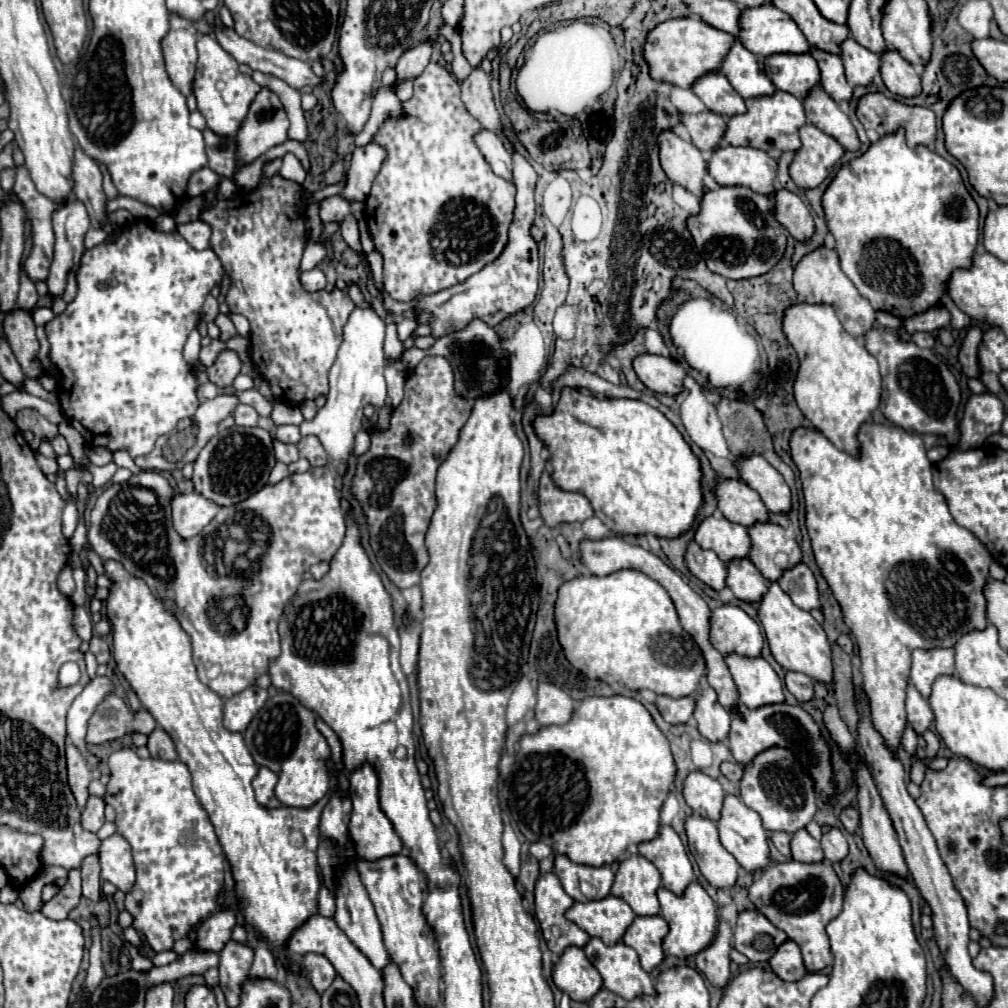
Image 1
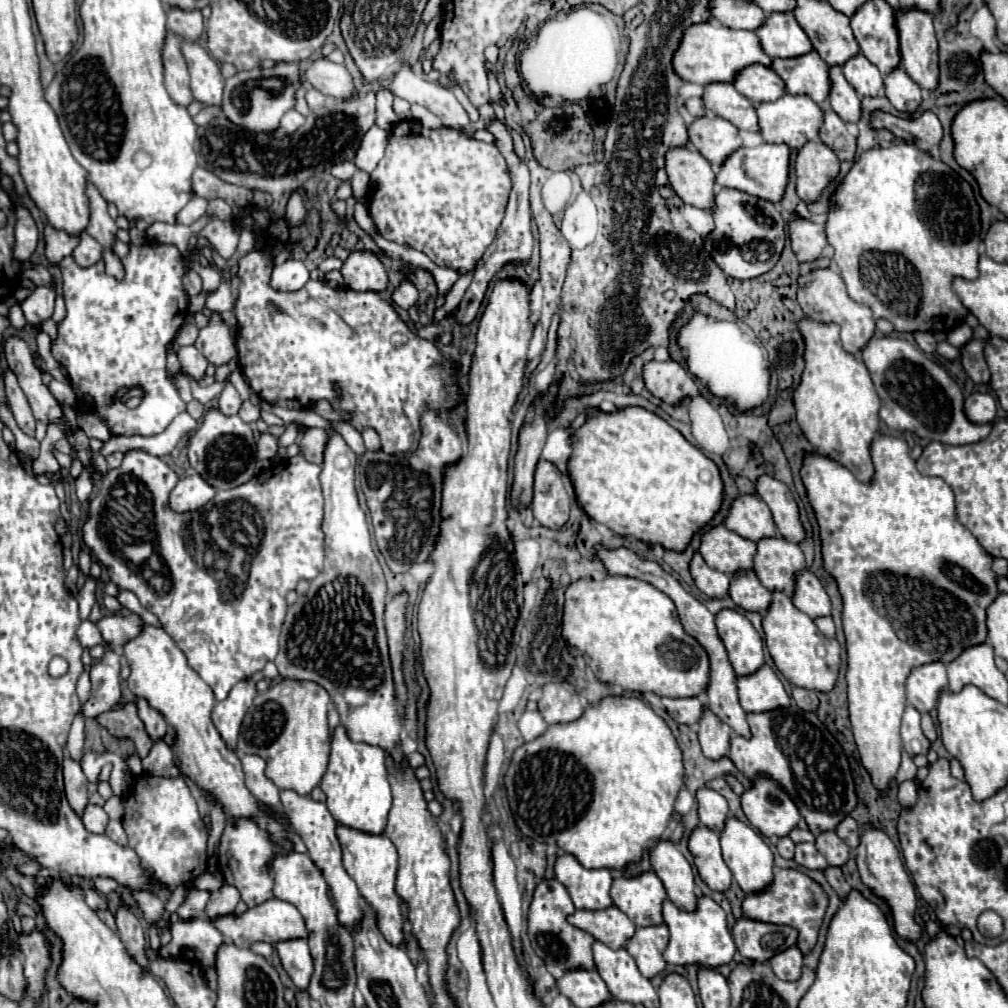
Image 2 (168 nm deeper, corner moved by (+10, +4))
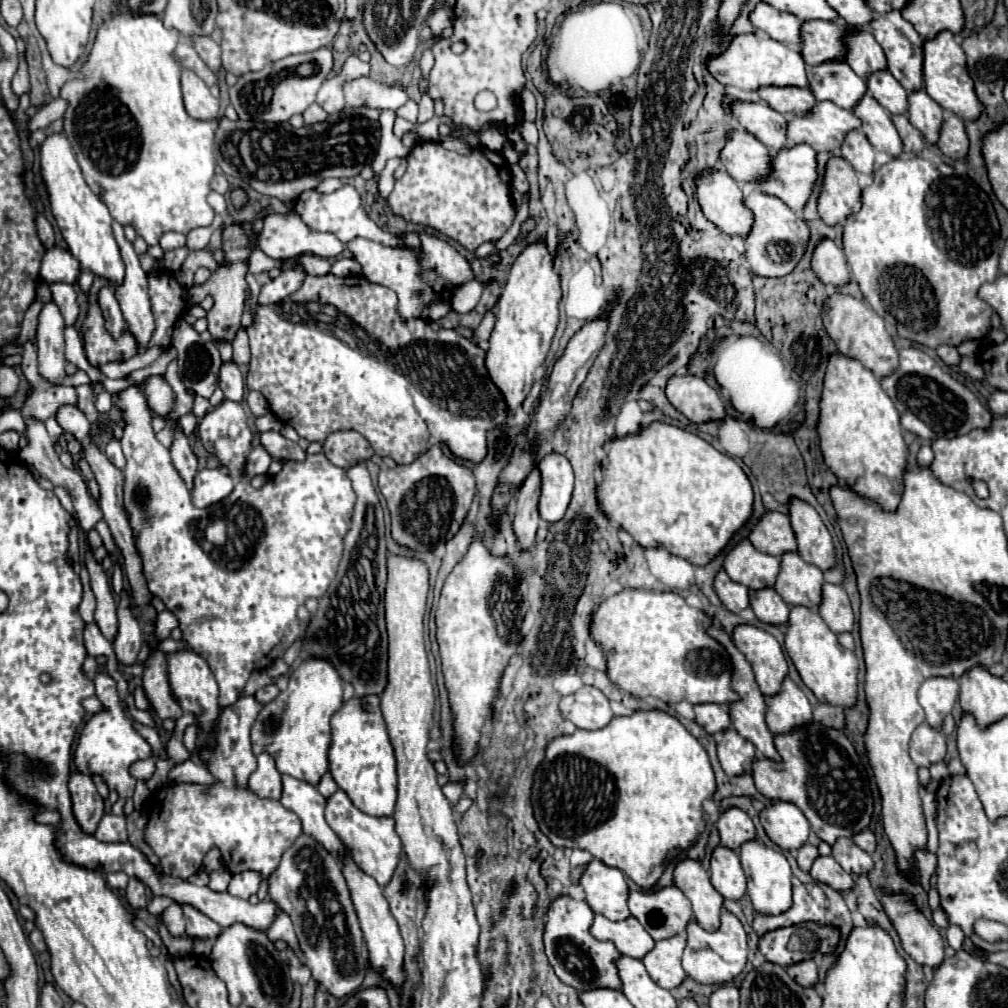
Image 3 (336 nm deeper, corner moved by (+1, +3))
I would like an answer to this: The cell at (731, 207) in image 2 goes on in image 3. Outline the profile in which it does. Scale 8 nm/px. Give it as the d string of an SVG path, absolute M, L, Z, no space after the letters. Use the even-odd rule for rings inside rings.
M753 190L743 198L745 206L753 212L755 220L749 230L749 236L743 238L745 244L745 260L749 262L749 270L755 276L779 278L789 274L795 264L801 260L805 252L805 244L809 240L809 228L803 218L799 218L787 204L783 204L775 196L767 196L759 190Z

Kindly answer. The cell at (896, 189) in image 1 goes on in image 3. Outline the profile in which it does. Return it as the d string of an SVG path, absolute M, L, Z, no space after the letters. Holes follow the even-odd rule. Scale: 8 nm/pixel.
M913 156L913 158L891 158L879 170L875 170L871 186L867 186L861 192L861 210L851 214L845 220L845 226L843 226L843 252L847 256L851 276L857 280L857 284L863 292L863 298L885 322L889 322L897 328L899 336L909 338L909 340L913 340L917 344L923 344L923 346L929 346L929 348L937 348L939 344L957 346L957 344L967 342L967 340L981 340L989 334L989 330L991 330L989 318L993 314L993 308L987 302L977 298L977 290L979 290L981 284L993 282L999 274L999 252L1001 252L999 222L997 222L997 216L995 216L995 210L993 210L993 204L991 204L989 196L983 190L981 190L981 196L979 196L979 186L969 176L967 178L959 176L953 166L949 166L945 162L933 164L933 162L929 162L921 156Z

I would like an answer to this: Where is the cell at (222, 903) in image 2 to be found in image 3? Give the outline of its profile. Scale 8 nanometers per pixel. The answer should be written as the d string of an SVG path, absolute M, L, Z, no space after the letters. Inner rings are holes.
M241 872L239 876L233 876L227 892L237 898L249 898L259 888L259 876L255 872Z

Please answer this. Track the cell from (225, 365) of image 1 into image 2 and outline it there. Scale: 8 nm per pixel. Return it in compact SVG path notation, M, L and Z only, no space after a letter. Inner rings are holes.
M220 313L210 315L210 323L200 329L194 347L198 347L204 357L218 367L236 357L236 339Z

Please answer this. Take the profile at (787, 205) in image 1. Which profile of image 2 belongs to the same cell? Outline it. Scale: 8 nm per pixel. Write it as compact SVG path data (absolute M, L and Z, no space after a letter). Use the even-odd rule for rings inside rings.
M808 219L790 221L790 239L792 251L800 263L808 263L822 257L824 247L828 245L824 225L816 225Z

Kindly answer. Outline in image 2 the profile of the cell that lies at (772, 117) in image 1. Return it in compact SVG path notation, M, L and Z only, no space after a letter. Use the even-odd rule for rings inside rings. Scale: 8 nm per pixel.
M782 95L774 103L760 103L756 107L760 121L760 135L766 143L786 143L792 149L804 147L808 141L818 141L818 131L822 127L824 109L814 103L808 95Z

